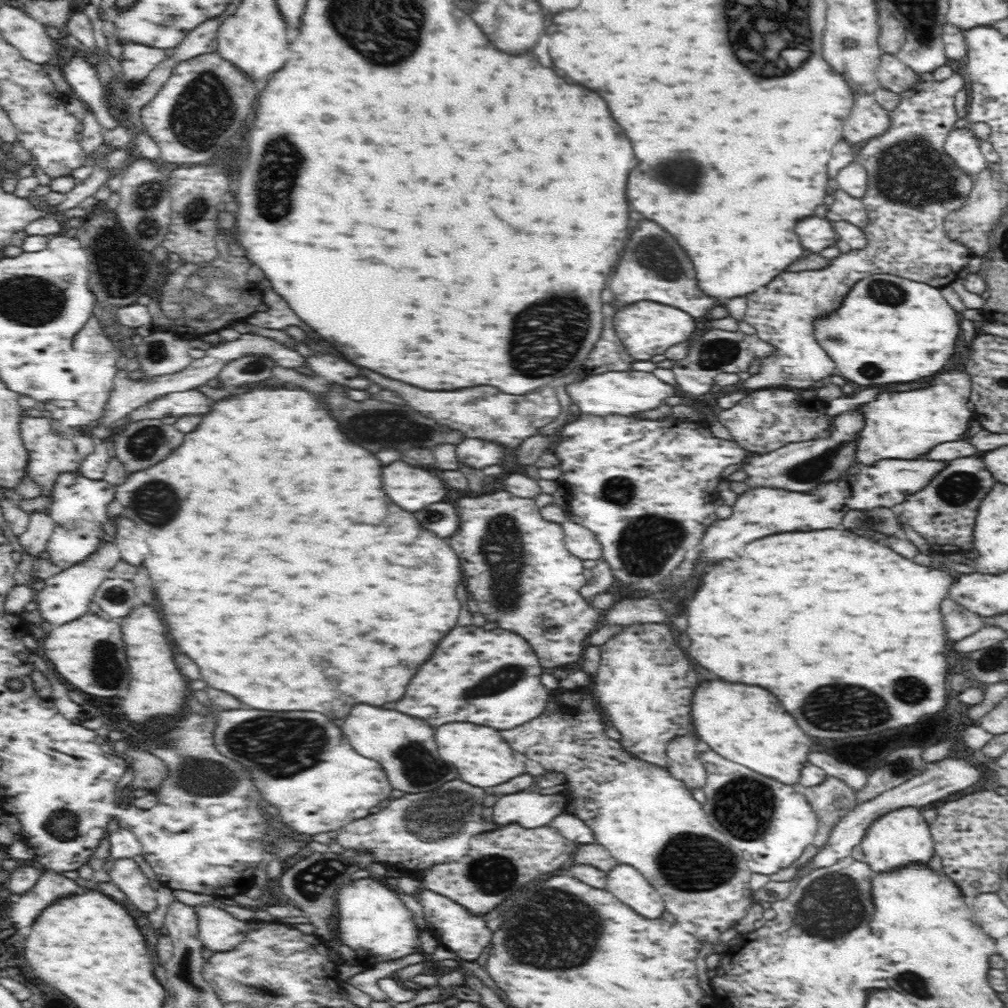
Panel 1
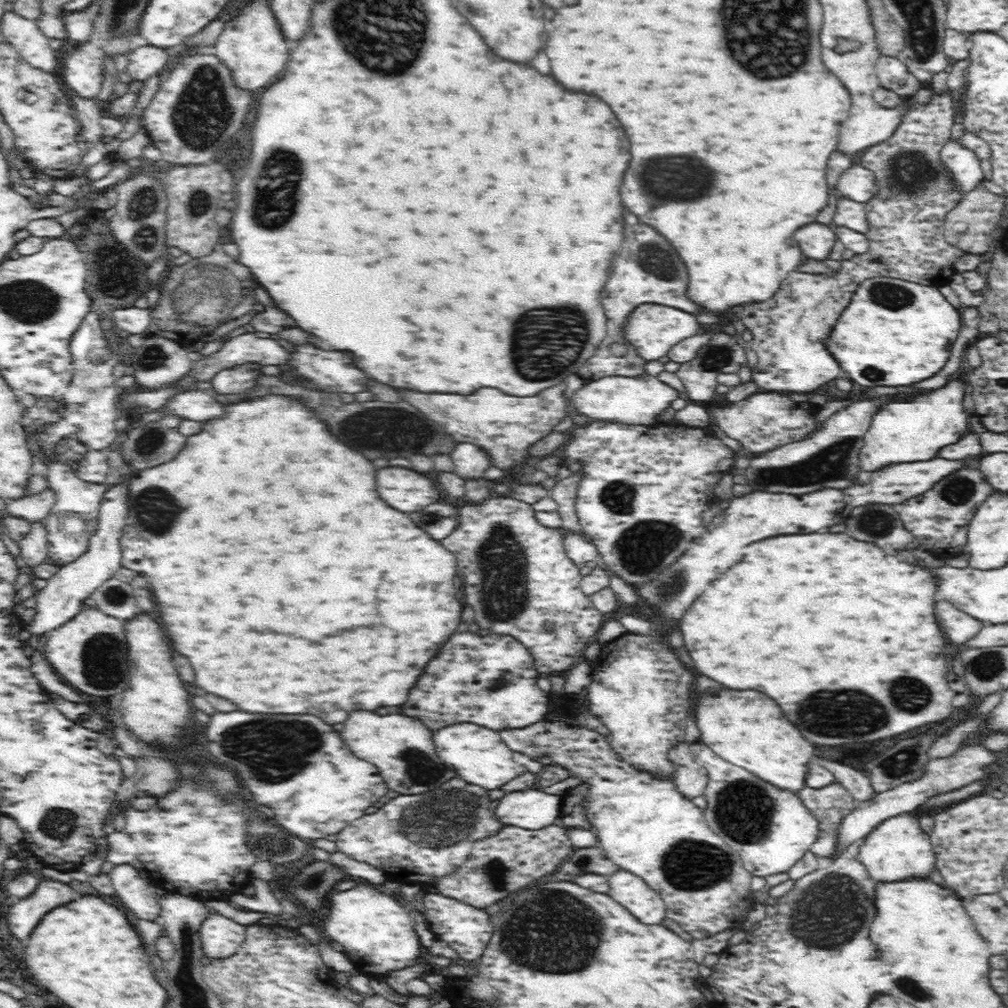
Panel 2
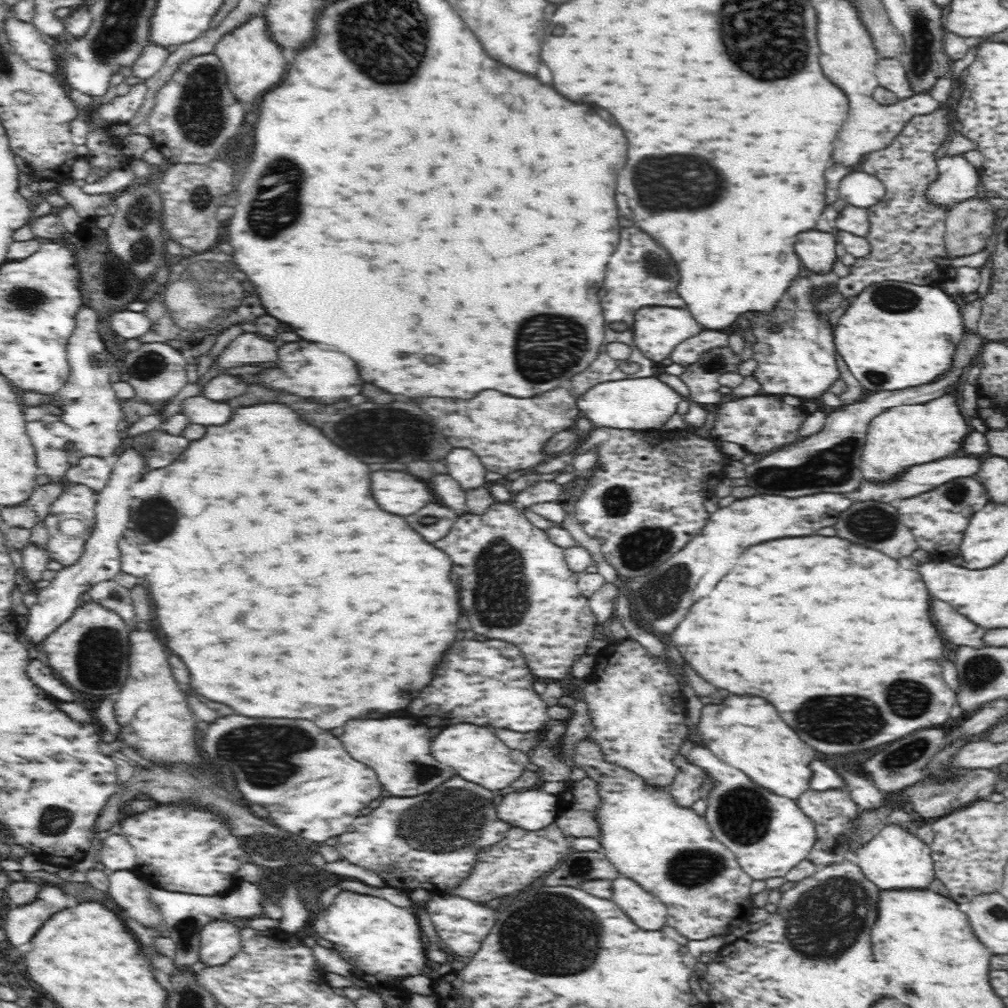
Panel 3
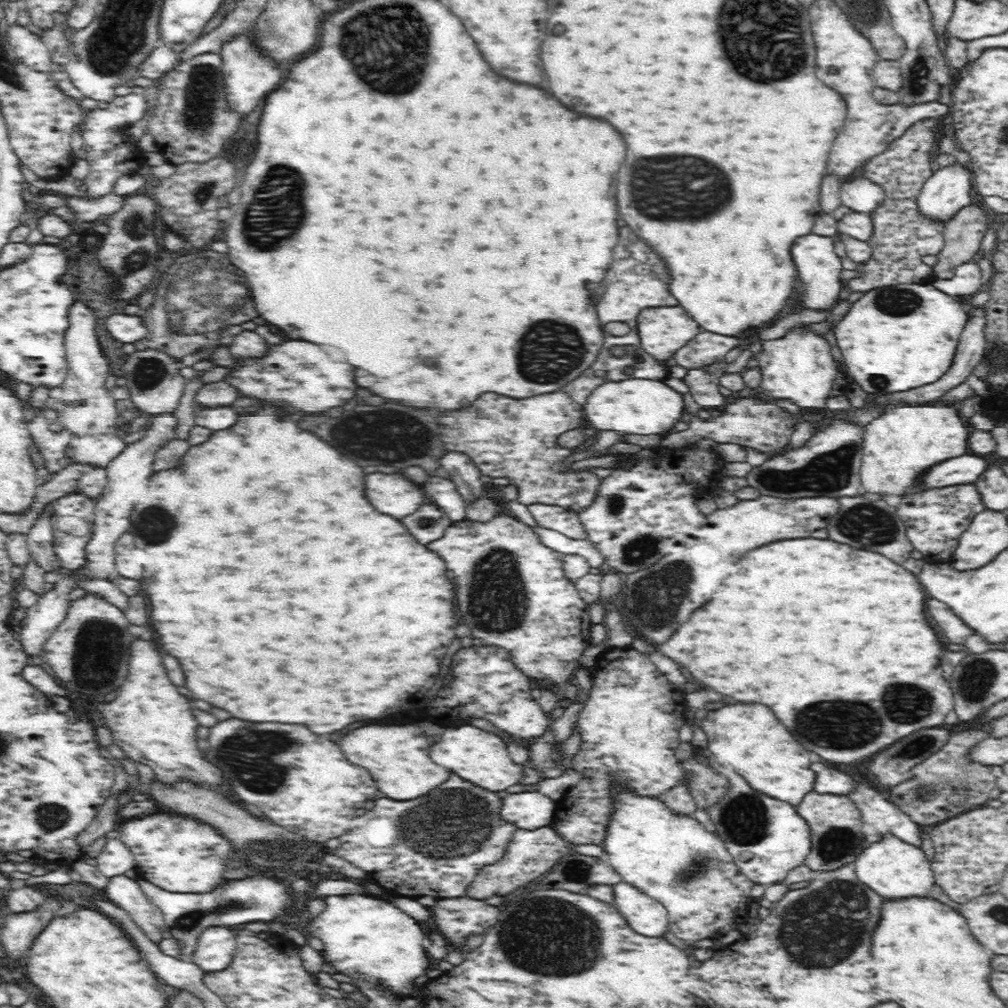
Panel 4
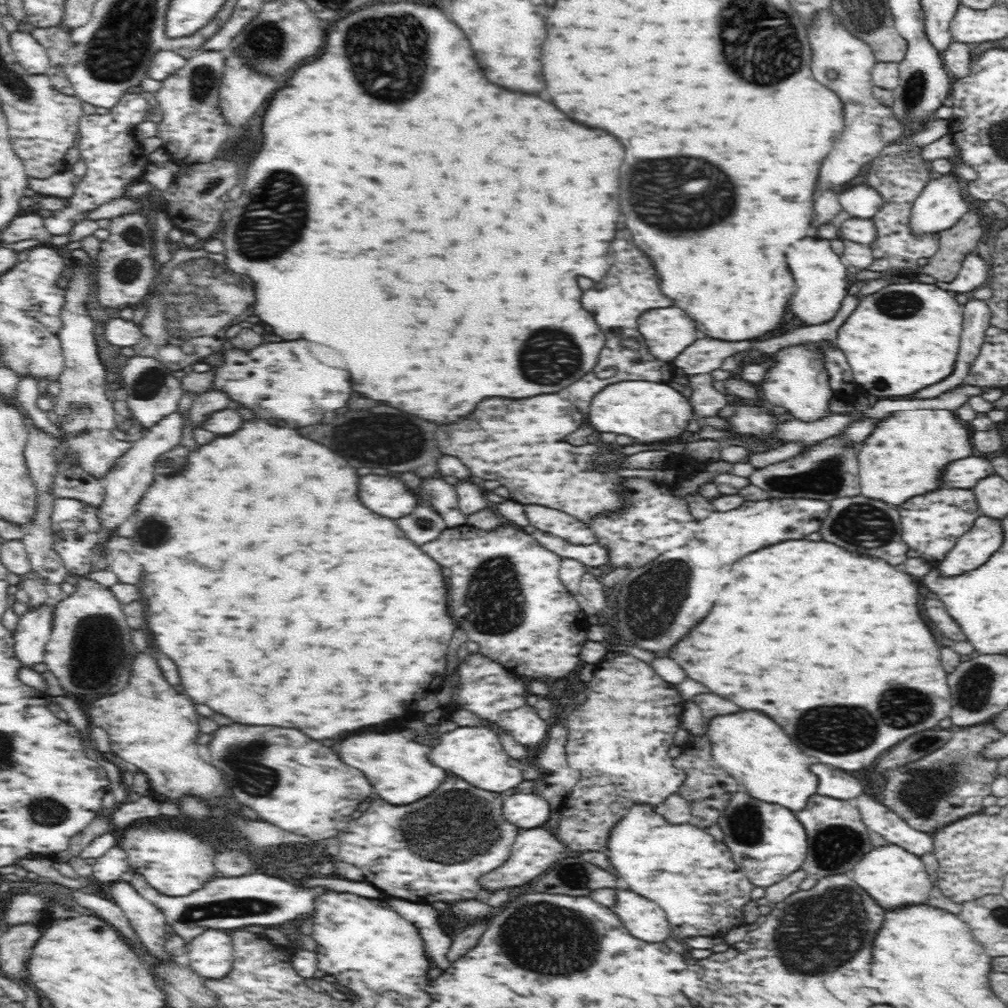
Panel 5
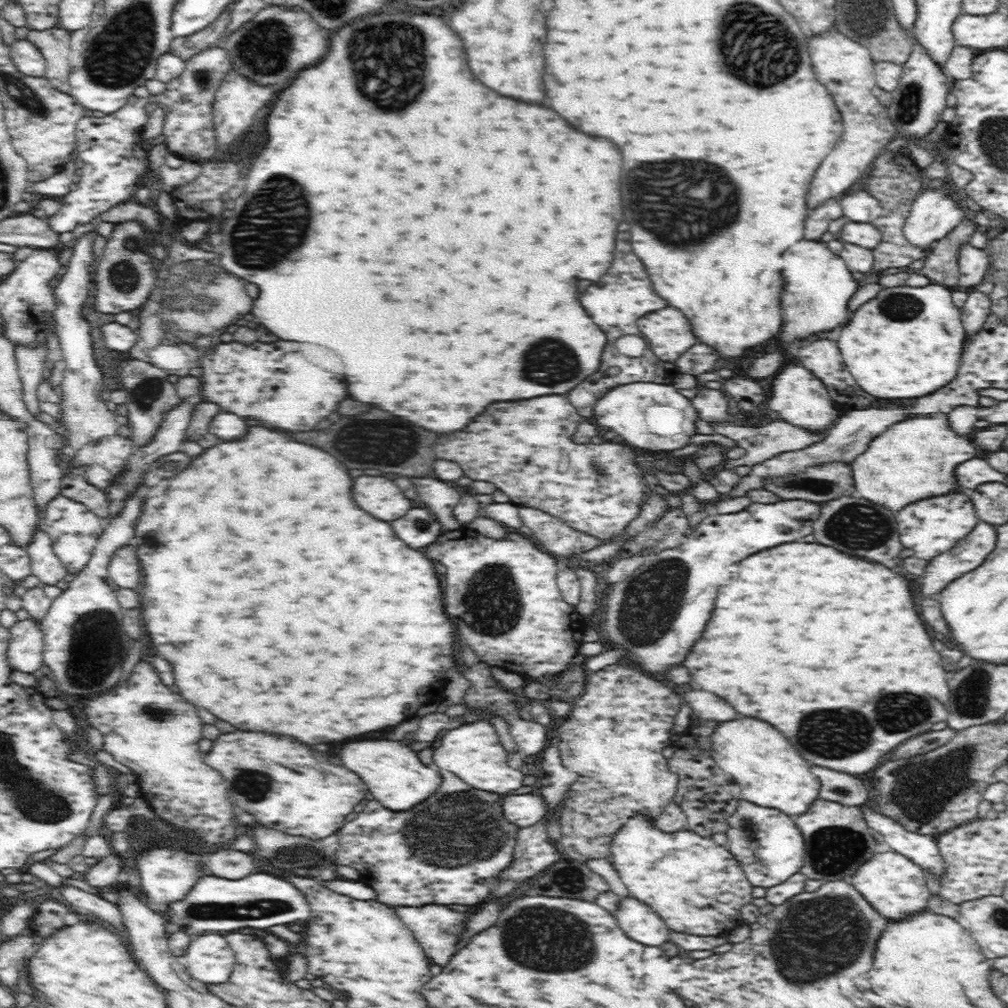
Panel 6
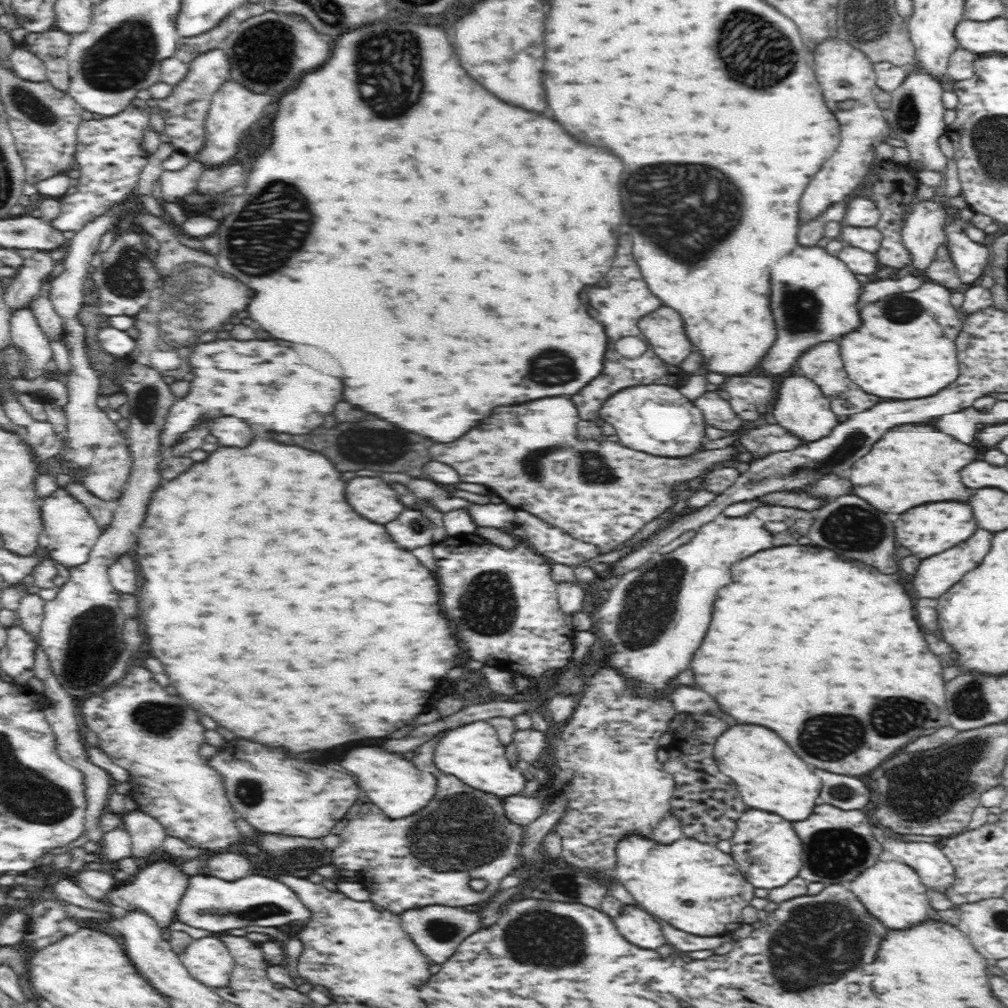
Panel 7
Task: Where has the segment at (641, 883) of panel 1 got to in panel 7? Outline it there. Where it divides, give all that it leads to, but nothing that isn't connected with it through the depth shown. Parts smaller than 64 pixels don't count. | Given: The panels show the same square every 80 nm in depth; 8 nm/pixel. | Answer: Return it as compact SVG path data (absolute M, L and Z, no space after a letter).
M623 904L622 912L612 918L619 933L640 948L658 948L666 944L658 918L648 914L638 904Z

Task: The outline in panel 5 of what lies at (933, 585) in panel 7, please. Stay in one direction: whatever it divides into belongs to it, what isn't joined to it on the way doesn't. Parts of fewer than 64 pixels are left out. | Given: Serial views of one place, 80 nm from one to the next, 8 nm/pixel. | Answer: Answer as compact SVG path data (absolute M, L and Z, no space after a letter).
M982 514L946 556L934 563L942 577L954 577L988 562L1003 542L1001 519Z

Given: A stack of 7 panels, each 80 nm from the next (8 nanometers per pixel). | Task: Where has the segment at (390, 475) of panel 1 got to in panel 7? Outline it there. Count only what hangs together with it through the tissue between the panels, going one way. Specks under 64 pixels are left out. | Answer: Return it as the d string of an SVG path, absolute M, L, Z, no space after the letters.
M352 478L346 486L346 498L358 514L378 524L394 520L404 510L404 504L398 502L396 492L380 478Z

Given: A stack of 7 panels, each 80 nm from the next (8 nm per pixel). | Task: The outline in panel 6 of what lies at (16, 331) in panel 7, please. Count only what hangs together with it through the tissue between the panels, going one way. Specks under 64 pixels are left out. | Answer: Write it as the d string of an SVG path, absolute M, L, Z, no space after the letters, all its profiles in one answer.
M16 347L15 359L19 366L19 375L22 383L23 400L26 407L36 419L39 418L41 408L38 400L38 387L44 372L44 361L48 351L46 347Z

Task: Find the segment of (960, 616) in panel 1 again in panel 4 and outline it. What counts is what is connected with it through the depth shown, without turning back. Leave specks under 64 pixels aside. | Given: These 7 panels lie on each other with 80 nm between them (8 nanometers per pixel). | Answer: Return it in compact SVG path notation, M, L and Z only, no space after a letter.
M935 598L926 600L926 610L934 618L934 622L942 630L942 634L950 642L962 644L965 649L969 652L974 652L974 654L990 650L990 646L986 646L986 642L978 642L976 633L972 632L967 624L960 620L960 617L956 616L954 611L944 602Z

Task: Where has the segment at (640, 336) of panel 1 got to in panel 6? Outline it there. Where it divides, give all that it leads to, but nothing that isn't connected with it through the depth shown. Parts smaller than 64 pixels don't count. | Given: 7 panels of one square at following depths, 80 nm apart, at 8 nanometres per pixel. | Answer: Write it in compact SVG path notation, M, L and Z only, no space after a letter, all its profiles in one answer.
M670 305L646 314L637 321L637 326L648 349L666 362L674 363L696 344L697 339L688 318Z

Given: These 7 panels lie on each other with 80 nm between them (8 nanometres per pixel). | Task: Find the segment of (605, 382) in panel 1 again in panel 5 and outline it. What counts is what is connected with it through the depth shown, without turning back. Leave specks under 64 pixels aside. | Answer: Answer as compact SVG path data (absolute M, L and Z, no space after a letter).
M630 378L607 385L594 394L588 408L588 418L600 433L626 434L636 438L638 443L656 444L673 442L674 438L686 432L686 424L692 418L692 407L691 402L668 383Z

